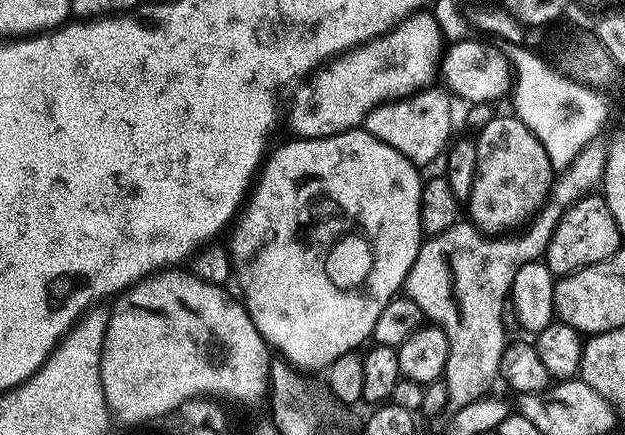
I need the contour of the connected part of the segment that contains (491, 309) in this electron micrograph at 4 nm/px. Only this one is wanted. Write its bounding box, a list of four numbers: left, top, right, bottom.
[402,142,605,405]

